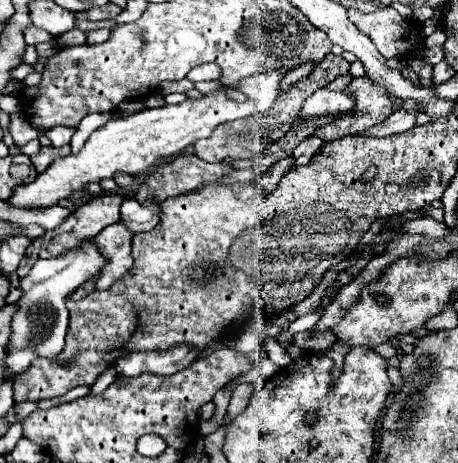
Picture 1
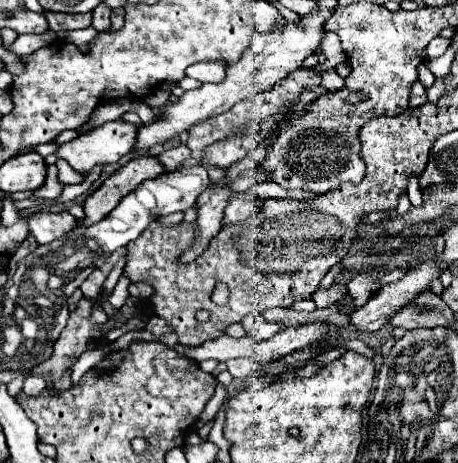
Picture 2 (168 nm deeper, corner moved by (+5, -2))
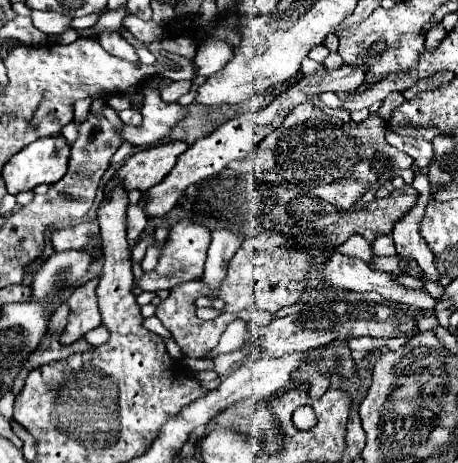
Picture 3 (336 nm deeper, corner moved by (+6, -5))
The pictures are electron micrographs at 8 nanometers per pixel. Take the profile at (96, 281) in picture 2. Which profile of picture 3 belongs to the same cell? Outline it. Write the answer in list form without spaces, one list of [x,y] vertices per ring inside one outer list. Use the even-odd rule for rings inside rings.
[[[94,277],[86,281],[84,285],[76,287],[74,293],[70,295],[70,317],[64,333],[60,335],[62,345],[70,345],[76,339],[84,337],[88,331],[96,329],[102,319],[100,319],[100,309],[98,309],[98,297],[96,297],[96,287],[98,287],[100,277]]]

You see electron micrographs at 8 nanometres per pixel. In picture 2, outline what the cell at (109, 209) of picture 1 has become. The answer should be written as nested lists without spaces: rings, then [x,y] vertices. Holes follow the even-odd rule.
[[[141,156],[129,160],[123,168],[115,170],[87,200],[85,200],[85,220],[79,224],[95,224],[103,220],[129,192],[137,188],[147,178],[157,178],[167,170],[155,156]]]

